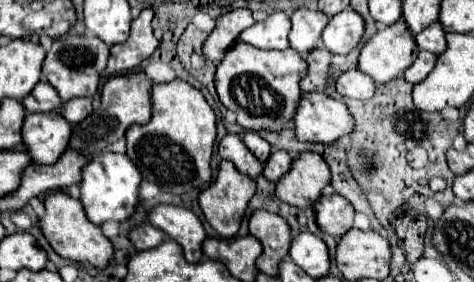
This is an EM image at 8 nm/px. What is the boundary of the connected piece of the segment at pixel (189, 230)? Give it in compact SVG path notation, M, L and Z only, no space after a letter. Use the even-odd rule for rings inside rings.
M155 205L147 221L177 241L183 247L183 255L189 263L203 259L201 243L207 233L195 213L177 205Z

